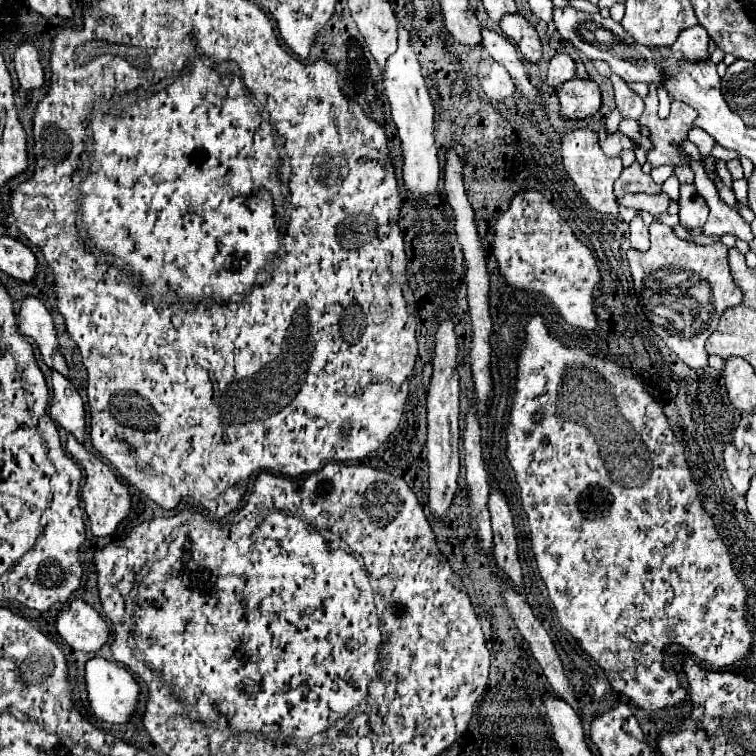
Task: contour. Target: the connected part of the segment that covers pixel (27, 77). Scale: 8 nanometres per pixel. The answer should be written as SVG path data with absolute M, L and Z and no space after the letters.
M20 41L20 45L16 47L14 67L16 67L20 87L36 89L44 83L44 71L40 65L40 57L38 57L36 47L30 41Z

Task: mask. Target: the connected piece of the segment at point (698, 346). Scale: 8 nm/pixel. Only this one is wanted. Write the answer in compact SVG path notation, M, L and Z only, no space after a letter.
M654 220L649 226L651 246L646 253L628 249L628 263L634 279L634 291L640 301L640 307L646 315L646 319L652 323L652 329L656 335L688 365L688 367L708 367L708 353L704 349L706 339L712 335L712 331L718 325L720 313L728 307L734 307L742 301L740 289L734 285L730 267L728 267L728 247L722 243L714 245L694 245L678 239L670 227L664 227L664 224Z

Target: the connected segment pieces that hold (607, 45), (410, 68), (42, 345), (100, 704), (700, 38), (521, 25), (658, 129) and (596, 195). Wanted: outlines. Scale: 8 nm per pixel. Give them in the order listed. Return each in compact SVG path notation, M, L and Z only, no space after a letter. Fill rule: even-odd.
M554 9L554 25L562 39L570 41L574 47L578 47L588 59L602 59L606 61L616 75L620 75L628 83L654 83L660 87L660 71L656 71L656 55L652 55L652 47L636 43L626 31L622 31L622 25L612 19L602 19L600 13L584 13L578 9Z
M398 25L398 49L394 55L388 57L388 63L384 69L384 87L386 87L388 101L392 105L392 121L402 141L402 155L404 155L402 173L404 173L408 197L434 195L438 177L440 177L438 149L434 143L434 105L432 105L426 81L422 77L414 47L410 43L410 33L404 25Z
M28 295L22 301L18 321L20 321L18 329L22 331L22 335L30 337L38 345L46 365L50 369L56 369L64 377L68 377L68 367L66 367L66 361L60 353L60 345L56 341L52 317L50 317L48 309L42 305L42 301L36 299L34 295Z
M92 657L86 661L86 693L88 693L88 703L92 713L108 723L126 723L130 719L130 715L136 709L138 703L138 683L134 681L134 677L118 663L106 661L102 657Z
M700 25L684 29L672 45L672 51L682 53L684 59L708 59L708 33Z
M520 13L504 15L504 19L500 21L500 29L506 37L510 37L512 41L518 43L518 51L526 61L538 63L542 59L540 37L538 37L536 29L528 23L526 17L522 17Z
M650 85L650 93L644 99L644 103L646 103L646 109L644 109L642 117L638 119L638 123L646 125L650 129L652 149L646 153L648 163L652 167L658 167L658 165L676 167L676 165L690 163L686 153L682 151L680 143L688 141L688 131L692 129L696 111L692 111L692 107L688 107L686 103L672 101L672 111L670 111L668 119L660 119L656 115L658 97L656 97L654 85Z
M588 127L570 129L566 133L560 133L560 143L562 143L564 169L566 169L568 177L574 181L576 191L580 191L580 195L596 211L604 211L608 215L618 215L620 211L618 211L618 203L616 203L614 195L614 181L620 177L622 161L614 159L614 157L606 157L602 147L600 147L598 133L588 129Z

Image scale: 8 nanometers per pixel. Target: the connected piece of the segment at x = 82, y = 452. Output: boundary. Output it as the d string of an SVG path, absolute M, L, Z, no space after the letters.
M74 435L66 437L66 451L76 459L76 463L84 469L86 473L86 483L82 487L82 501L84 501L84 511L88 515L90 521L90 529L96 537L104 537L104 535L114 535L118 523L128 515L130 511L130 493L126 489L124 483L120 483L116 479L116 475L112 473L112 469L102 463L92 451L88 451L82 443L76 441Z

